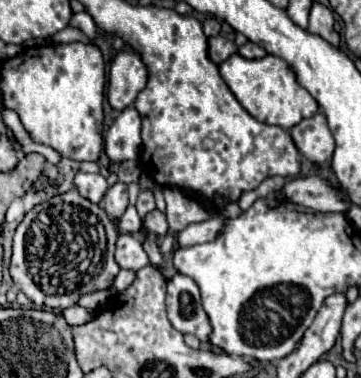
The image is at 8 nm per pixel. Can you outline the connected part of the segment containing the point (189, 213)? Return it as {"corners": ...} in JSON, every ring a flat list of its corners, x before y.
{"corners":[[175,187,167,189,165,201,167,201,167,217,171,231,181,231,191,223,207,221,211,217,211,213,203,205,199,205,195,199,187,197]]}

